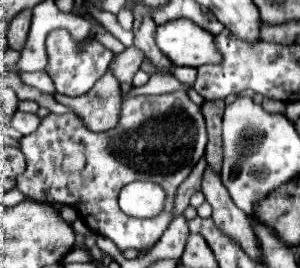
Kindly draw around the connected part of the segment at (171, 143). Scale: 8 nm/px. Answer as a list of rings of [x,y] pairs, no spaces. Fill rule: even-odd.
[[[168,92],[160,96],[134,96],[126,98],[122,102],[122,114],[120,124],[112,128],[112,132],[92,132],[84,128],[80,118],[76,118],[72,112],[66,112],[62,116],[48,114],[36,132],[20,138],[20,150],[26,156],[26,172],[16,178],[16,188],[32,198],[32,200],[44,200],[50,204],[68,204],[74,206],[86,226],[100,234],[110,238],[120,250],[126,248],[152,248],[158,238],[164,234],[168,224],[172,222],[172,206],[174,206],[174,194],[182,180],[190,174],[190,170],[196,166],[196,162],[204,156],[206,148],[206,126],[200,112],[200,106],[196,106],[186,92]],[[134,180],[148,180],[164,188],[166,200],[164,210],[154,218],[132,218],[126,216],[118,206],[118,192],[122,186],[134,182]]]

